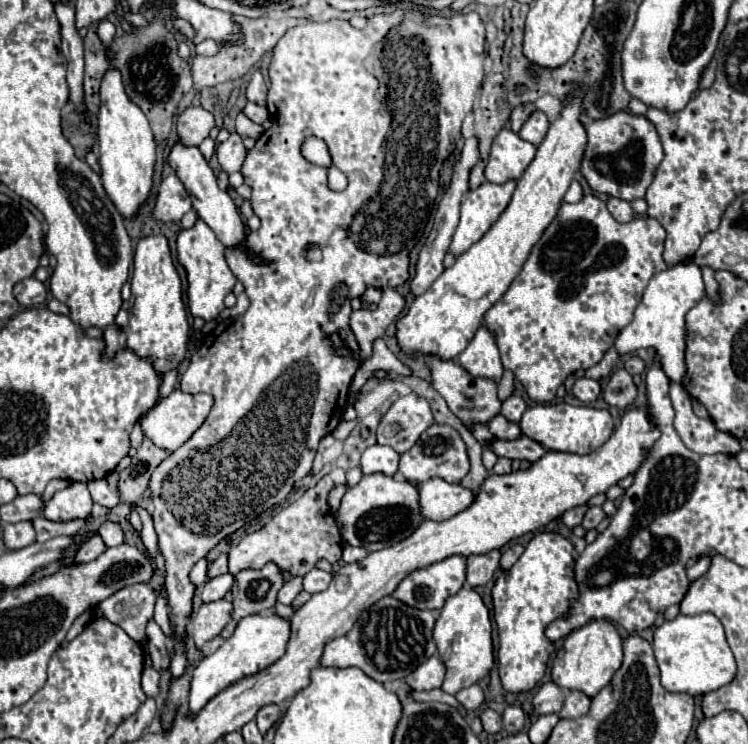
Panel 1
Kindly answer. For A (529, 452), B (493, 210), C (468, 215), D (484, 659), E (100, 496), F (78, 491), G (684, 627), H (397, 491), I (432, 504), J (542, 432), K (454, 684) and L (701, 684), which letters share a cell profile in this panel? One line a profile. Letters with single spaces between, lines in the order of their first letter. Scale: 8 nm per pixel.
A
B C
D K
E
F
G L
H
I
J

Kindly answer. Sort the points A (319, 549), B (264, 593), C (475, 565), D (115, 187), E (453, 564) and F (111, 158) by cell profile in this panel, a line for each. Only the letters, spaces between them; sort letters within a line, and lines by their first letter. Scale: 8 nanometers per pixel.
A
B
C
D F
E

